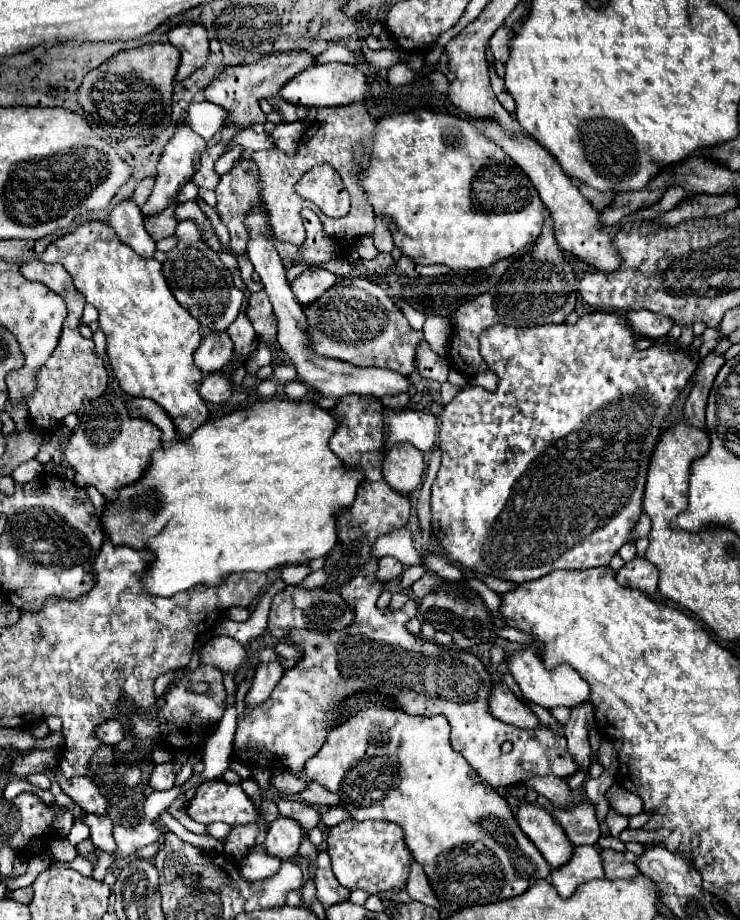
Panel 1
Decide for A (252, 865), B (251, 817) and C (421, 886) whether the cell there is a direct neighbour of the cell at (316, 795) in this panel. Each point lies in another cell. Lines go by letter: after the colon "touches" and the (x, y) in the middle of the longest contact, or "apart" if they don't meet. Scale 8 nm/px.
A: apart
B: apart
C: apart

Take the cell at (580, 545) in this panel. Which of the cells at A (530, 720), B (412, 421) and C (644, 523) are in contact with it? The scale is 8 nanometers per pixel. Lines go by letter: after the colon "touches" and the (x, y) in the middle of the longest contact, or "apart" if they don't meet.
A: apart
B: touches (437, 431)
C: touches (634, 526)

